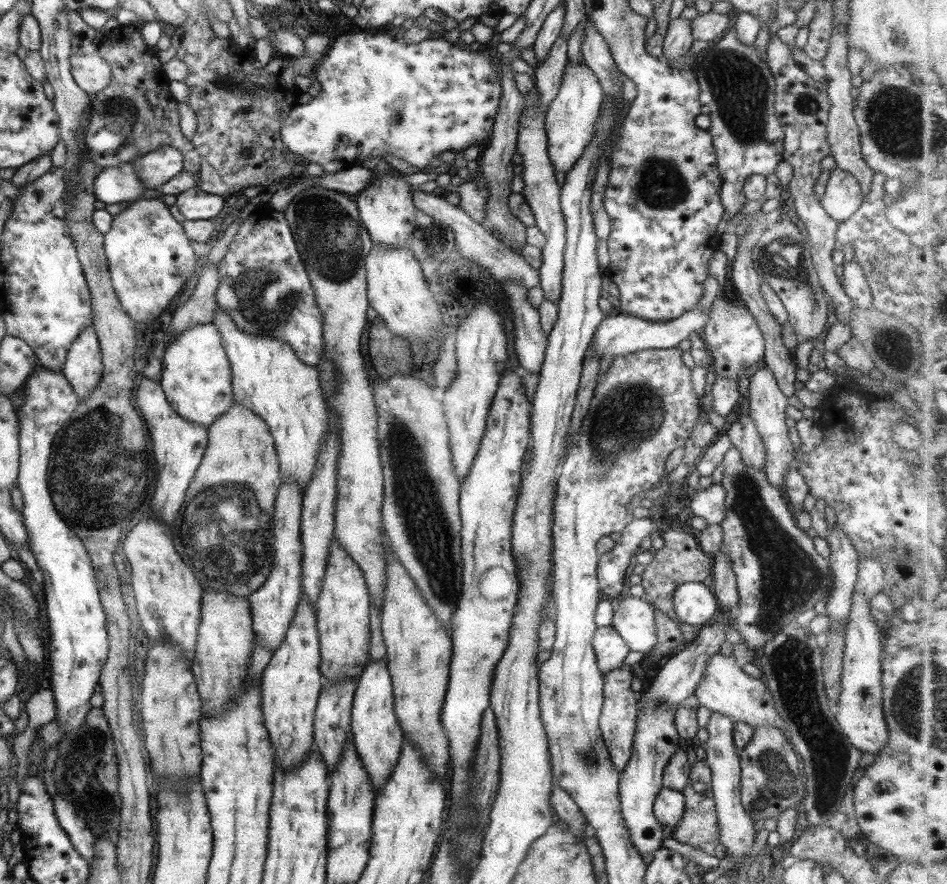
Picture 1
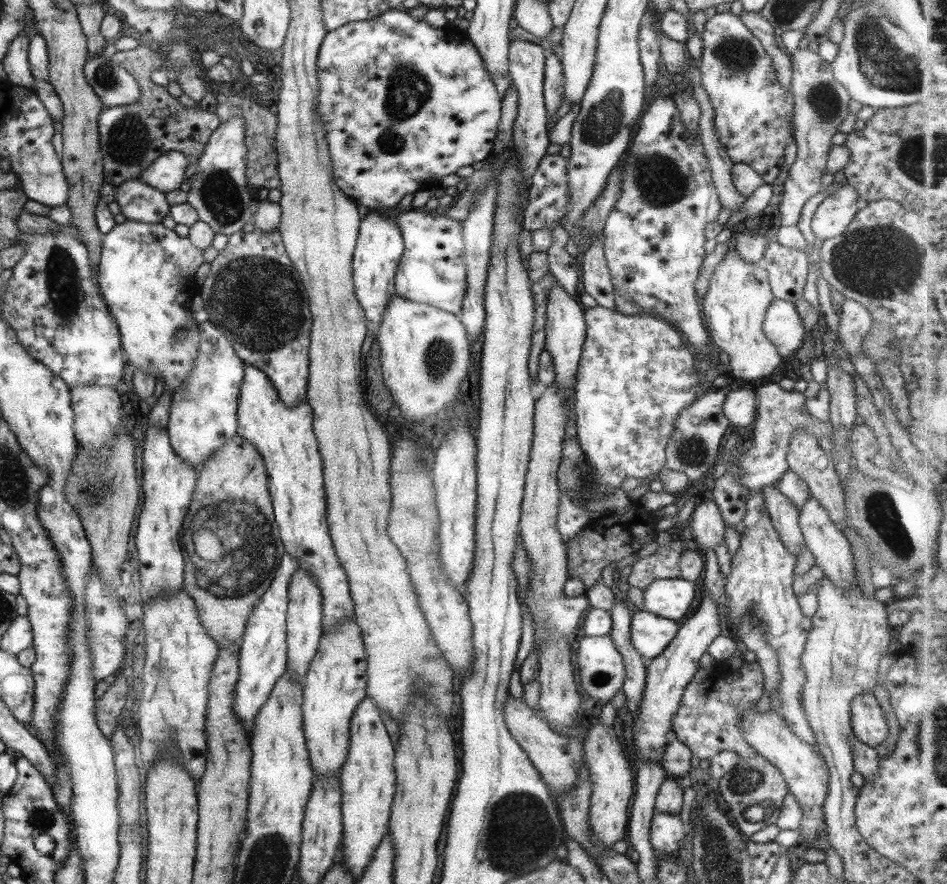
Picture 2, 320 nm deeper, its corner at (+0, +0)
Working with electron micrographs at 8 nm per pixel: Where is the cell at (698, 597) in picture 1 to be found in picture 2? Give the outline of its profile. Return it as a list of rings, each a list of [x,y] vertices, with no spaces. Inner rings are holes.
[[[682,578],[655,579],[643,590],[642,610],[672,621],[685,616],[695,592],[695,582]]]

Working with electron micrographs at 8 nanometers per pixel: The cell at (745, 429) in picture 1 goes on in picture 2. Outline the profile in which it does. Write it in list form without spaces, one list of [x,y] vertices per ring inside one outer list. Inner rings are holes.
[[[763,486],[759,494],[763,498],[763,504],[778,539],[785,550],[796,557],[804,547],[804,540],[798,527],[798,508],[774,486]]]

